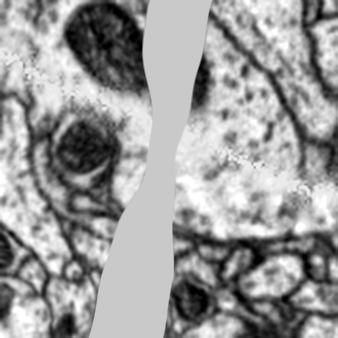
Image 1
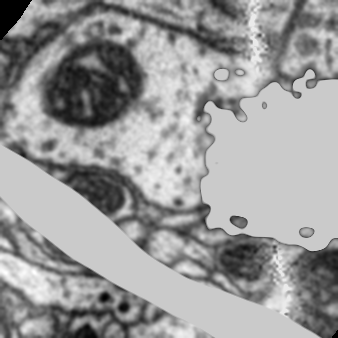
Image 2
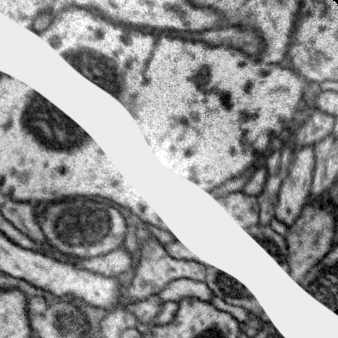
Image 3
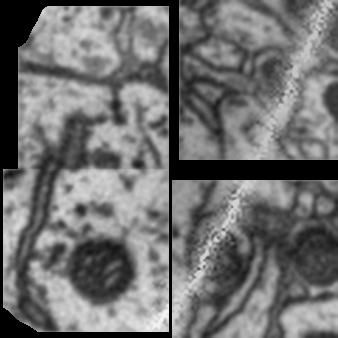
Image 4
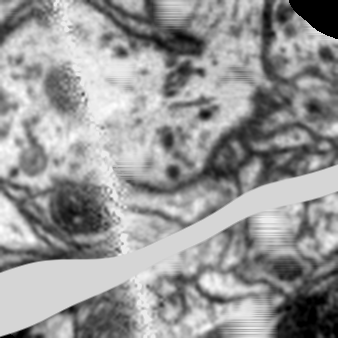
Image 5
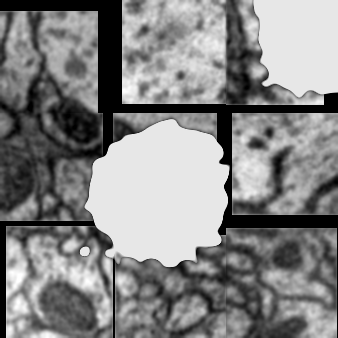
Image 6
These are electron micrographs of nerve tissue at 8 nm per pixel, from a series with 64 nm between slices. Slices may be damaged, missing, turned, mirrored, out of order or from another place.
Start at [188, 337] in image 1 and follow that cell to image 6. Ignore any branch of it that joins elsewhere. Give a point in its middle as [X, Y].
[220, 335]

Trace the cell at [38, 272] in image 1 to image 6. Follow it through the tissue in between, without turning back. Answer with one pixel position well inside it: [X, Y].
[2, 184]

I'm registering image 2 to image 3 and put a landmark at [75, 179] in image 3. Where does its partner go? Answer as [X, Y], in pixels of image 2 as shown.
[98, 150]

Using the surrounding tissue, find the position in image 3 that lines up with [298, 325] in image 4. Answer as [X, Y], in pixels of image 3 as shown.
[10, 298]

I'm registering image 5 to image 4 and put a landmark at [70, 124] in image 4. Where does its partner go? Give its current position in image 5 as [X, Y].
[223, 38]

